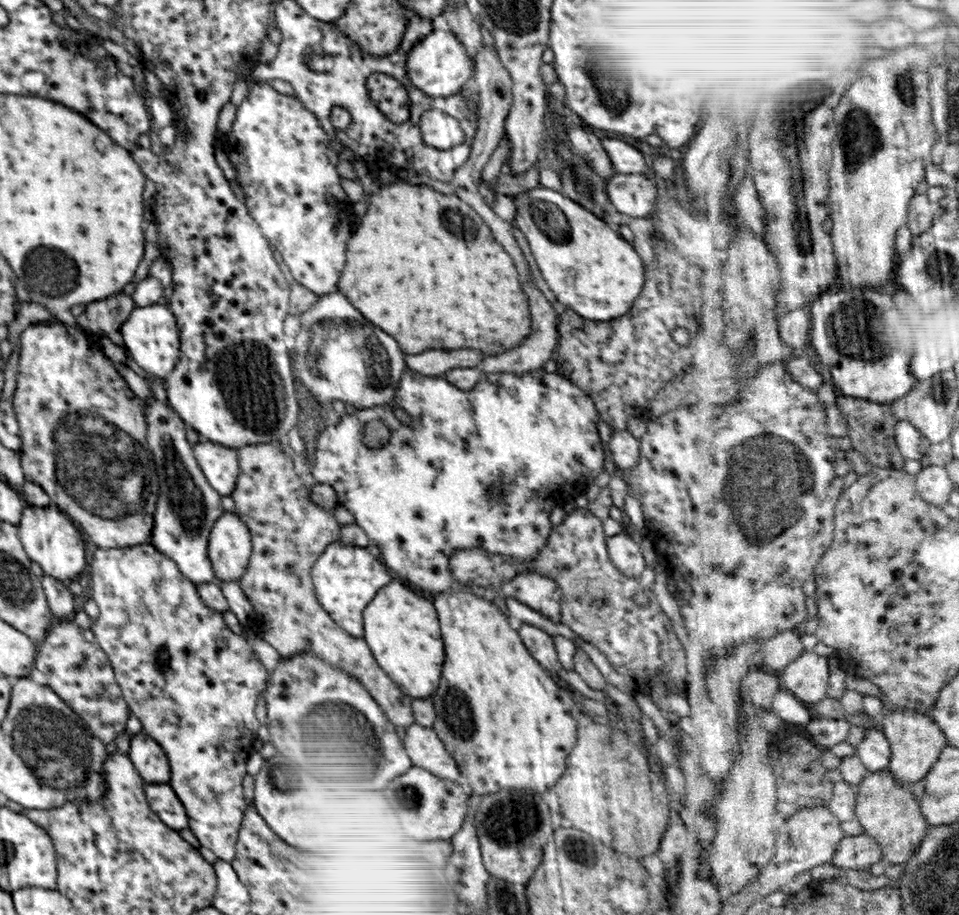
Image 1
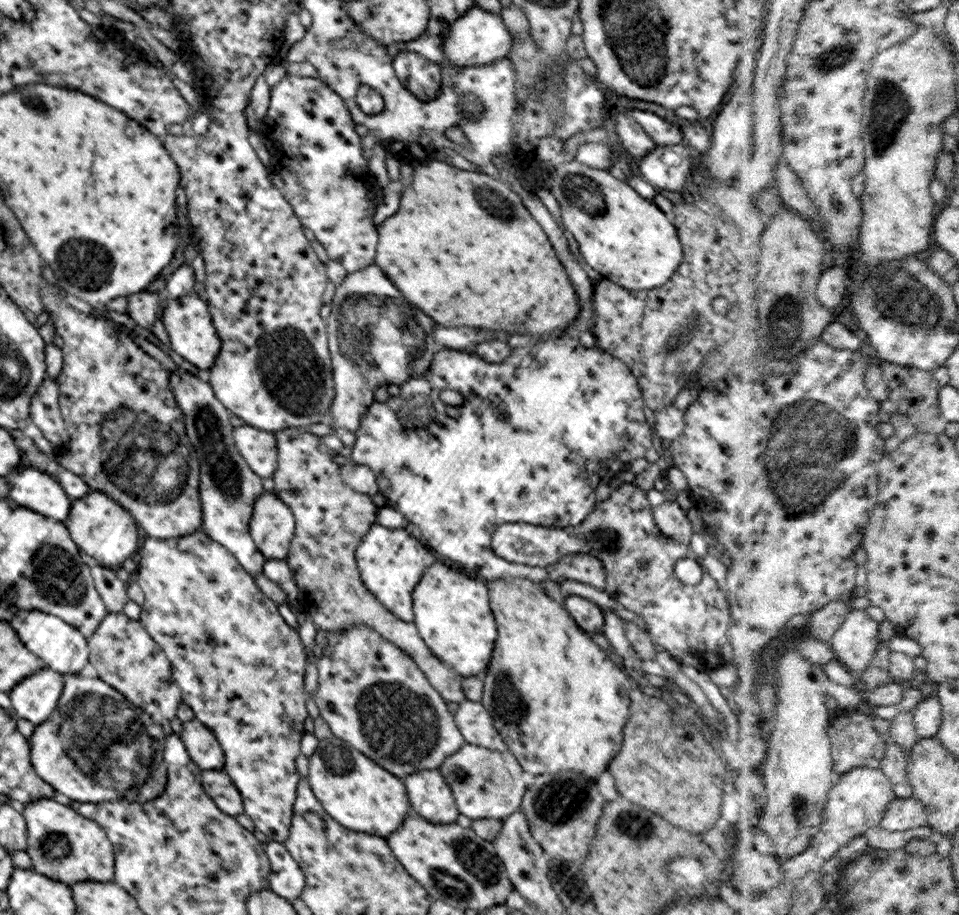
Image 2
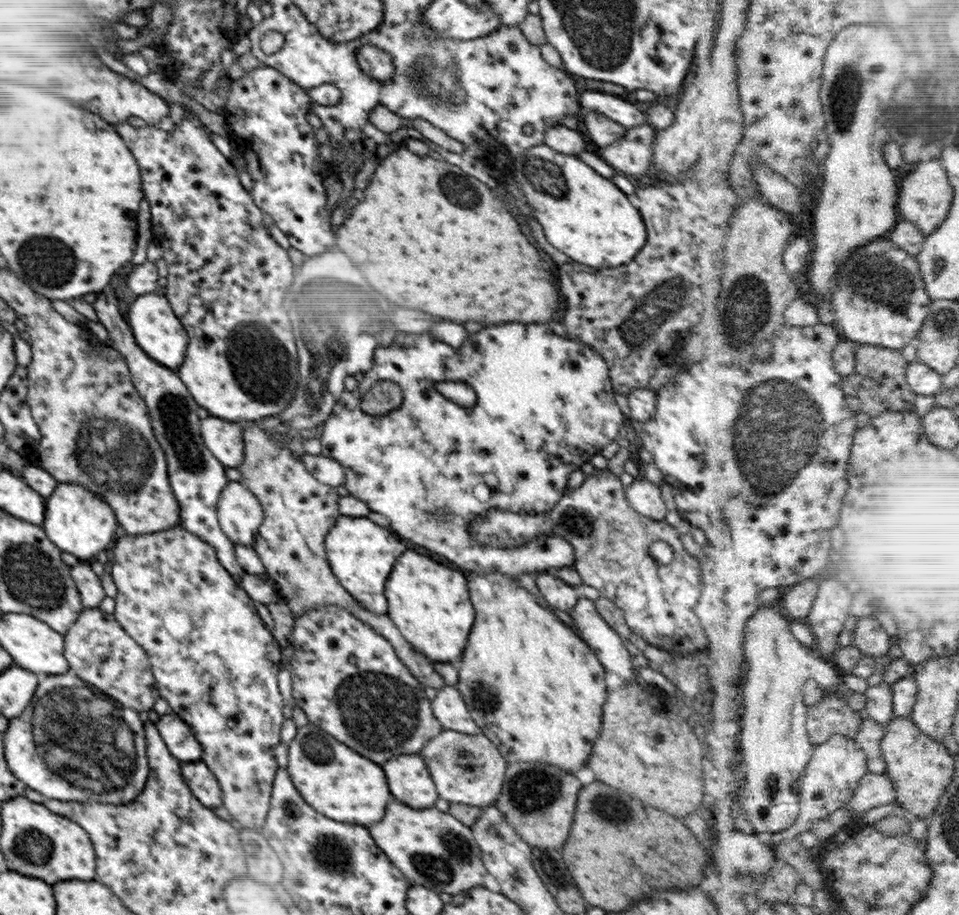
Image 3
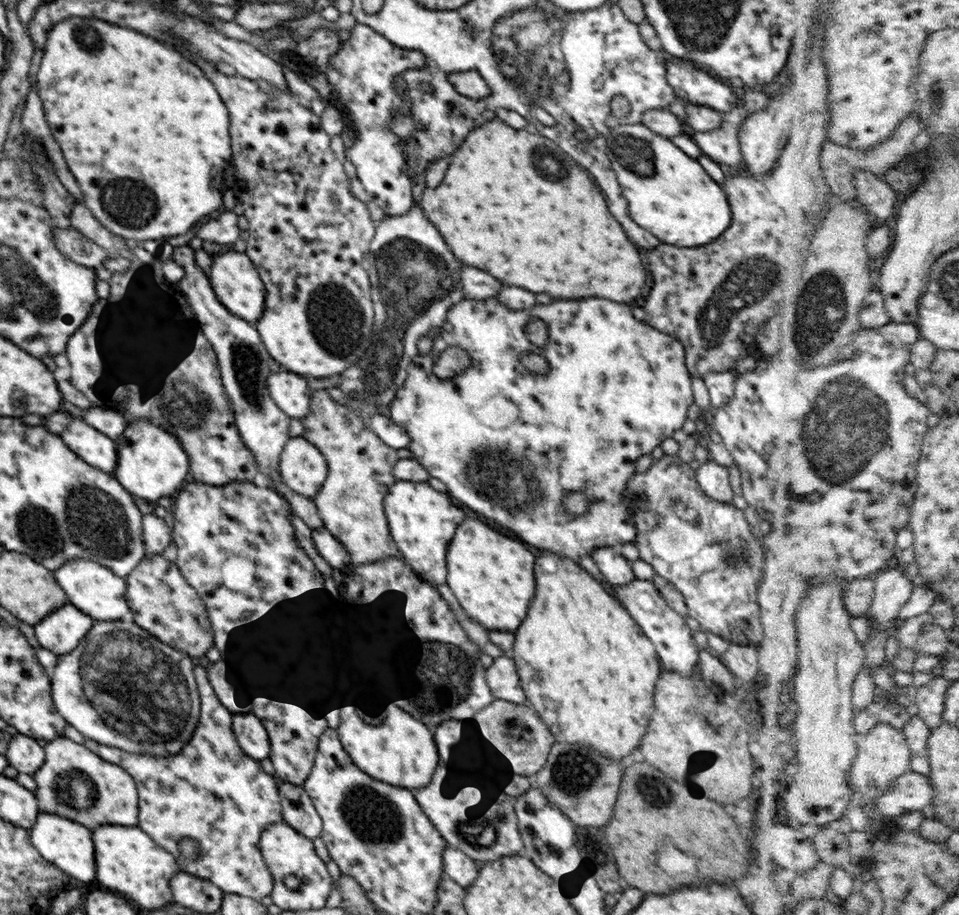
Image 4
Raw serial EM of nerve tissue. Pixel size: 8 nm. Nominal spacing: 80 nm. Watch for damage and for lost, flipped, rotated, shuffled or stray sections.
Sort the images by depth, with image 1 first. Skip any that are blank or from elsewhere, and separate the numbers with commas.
1, 2, 3, 4

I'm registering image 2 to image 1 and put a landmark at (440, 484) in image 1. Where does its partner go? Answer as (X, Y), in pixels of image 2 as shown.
(482, 461)

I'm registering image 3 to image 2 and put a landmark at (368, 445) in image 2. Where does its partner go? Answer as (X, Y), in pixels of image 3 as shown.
(336, 434)

